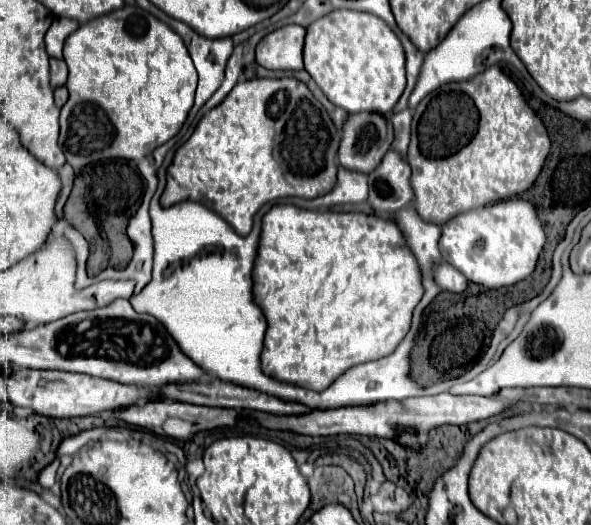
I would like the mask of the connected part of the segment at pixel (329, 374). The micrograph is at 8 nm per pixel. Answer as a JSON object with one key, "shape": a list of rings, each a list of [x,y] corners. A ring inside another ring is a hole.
{"shape":[[[274,205],[262,217],[262,231],[260,231],[254,269],[252,269],[252,283],[254,283],[254,303],[262,309],[266,323],[268,323],[268,329],[264,335],[264,349],[262,349],[262,357],[260,357],[262,371],[272,379],[278,379],[282,383],[292,383],[292,385],[298,385],[298,387],[304,387],[310,391],[324,391],[346,369],[390,355],[396,349],[396,345],[404,339],[406,331],[410,329],[412,311],[422,297],[418,263],[416,263],[412,251],[406,247],[400,229],[392,221],[378,217],[378,215],[364,215],[364,213],[332,213],[332,211],[320,213],[320,211],[300,209],[294,205]]]}

